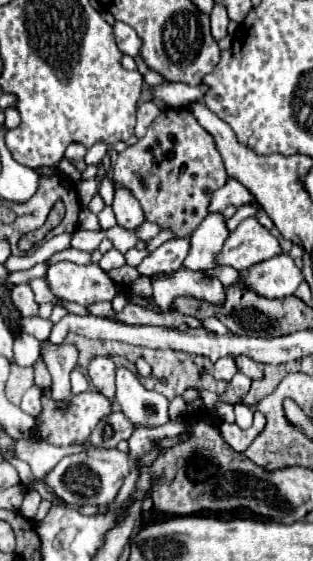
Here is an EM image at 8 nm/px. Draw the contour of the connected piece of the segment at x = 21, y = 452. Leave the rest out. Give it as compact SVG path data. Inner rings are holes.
M32 436L32 438L24 438L24 440L16 442L18 458L24 460L32 468L32 474L36 478L42 478L44 474L48 474L64 456L84 452L88 448L92 448L90 440L80 442L80 444L70 444L70 446L52 446L44 440Z

